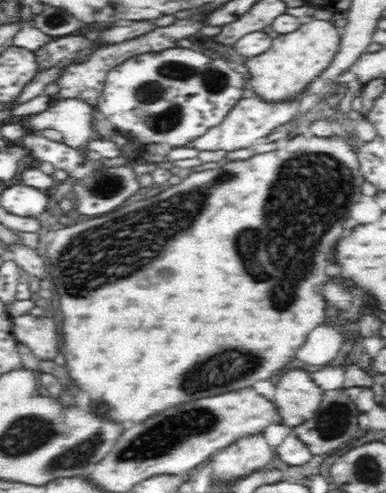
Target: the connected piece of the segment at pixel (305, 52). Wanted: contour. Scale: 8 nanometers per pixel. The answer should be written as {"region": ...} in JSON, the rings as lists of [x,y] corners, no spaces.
{"region":[[[311,16],[304,23],[287,34],[272,38],[269,50],[246,61],[249,86],[257,96],[269,102],[291,100],[307,88],[307,84],[317,78],[333,60],[340,47],[341,29],[333,25],[334,21],[317,20]]]}

